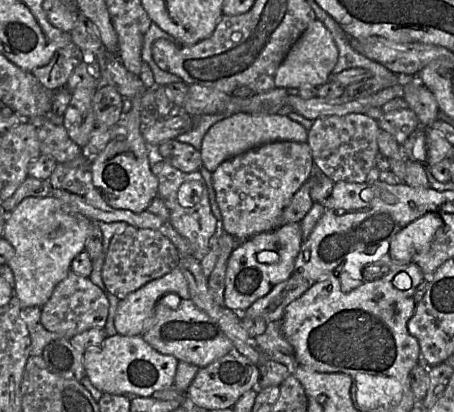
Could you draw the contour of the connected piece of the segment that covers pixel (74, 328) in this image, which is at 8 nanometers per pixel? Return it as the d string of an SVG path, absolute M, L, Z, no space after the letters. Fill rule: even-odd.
M70 271L53 290L49 300L41 307L40 321L45 329L71 337L92 328L105 328L109 314L109 301L102 290L88 277L83 277Z

